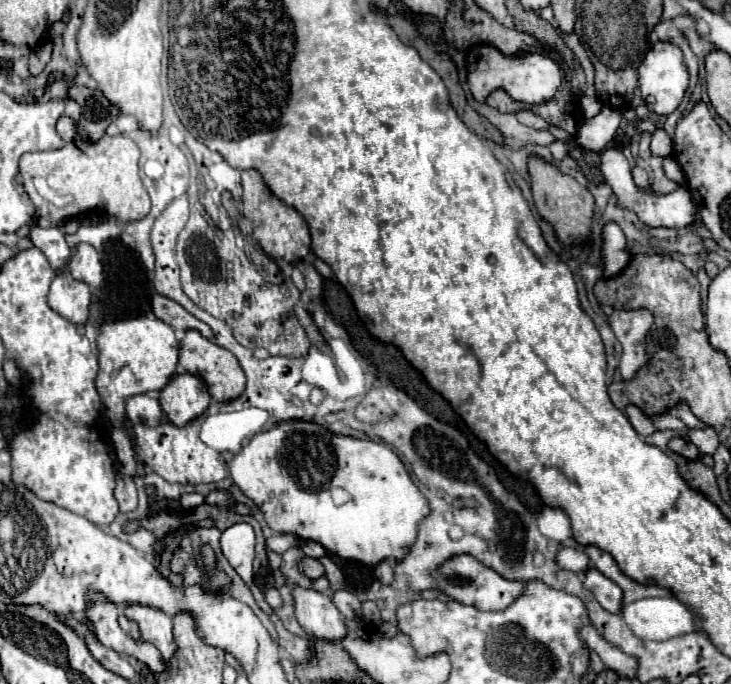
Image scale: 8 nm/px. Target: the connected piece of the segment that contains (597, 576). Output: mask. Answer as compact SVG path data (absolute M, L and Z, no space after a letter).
M588 568L584 574L584 586L594 594L600 606L608 612L618 612L622 606L622 590L610 578L596 568Z

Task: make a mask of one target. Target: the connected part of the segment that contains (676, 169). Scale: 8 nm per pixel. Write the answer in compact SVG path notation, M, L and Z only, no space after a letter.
M666 156L666 158L664 158L664 174L666 174L670 180L674 180L676 184L686 184L682 170L680 170L680 166L676 164L676 160L674 160L672 156Z

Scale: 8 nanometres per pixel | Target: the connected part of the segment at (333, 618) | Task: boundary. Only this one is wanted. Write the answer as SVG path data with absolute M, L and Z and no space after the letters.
M296 586L292 596L296 618L308 636L320 642L340 642L346 636L344 618L328 594Z

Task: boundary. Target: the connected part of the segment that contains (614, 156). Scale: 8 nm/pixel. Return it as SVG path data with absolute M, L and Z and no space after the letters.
M606 148L602 152L602 164L600 164L600 170L606 178L606 184L612 188L616 200L618 200L618 206L620 208L628 208L632 212L636 212L640 216L642 222L646 222L648 226L666 226L666 228L688 228L696 222L696 216L694 216L694 206L692 206L692 198L688 194L688 188L686 186L678 186L674 192L670 194L648 194L648 192L642 192L634 180L632 180L632 164L626 160L626 156L622 154L620 148Z

